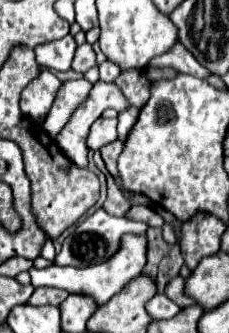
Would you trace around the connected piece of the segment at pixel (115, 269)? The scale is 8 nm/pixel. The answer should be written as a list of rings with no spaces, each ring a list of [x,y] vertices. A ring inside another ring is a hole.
[[[130,236],[130,238],[124,238],[122,250],[118,250],[118,254],[114,254],[114,258],[110,258],[110,260],[106,260],[102,264],[86,266],[86,268],[50,264],[48,268],[37,269],[32,267],[28,272],[31,277],[31,284],[35,288],[44,286],[62,288],[62,290],[68,290],[70,294],[90,296],[90,298],[94,298],[96,306],[102,306],[118,290],[122,290],[124,284],[128,284],[132,278],[140,276],[144,264],[146,264],[146,236]]]

